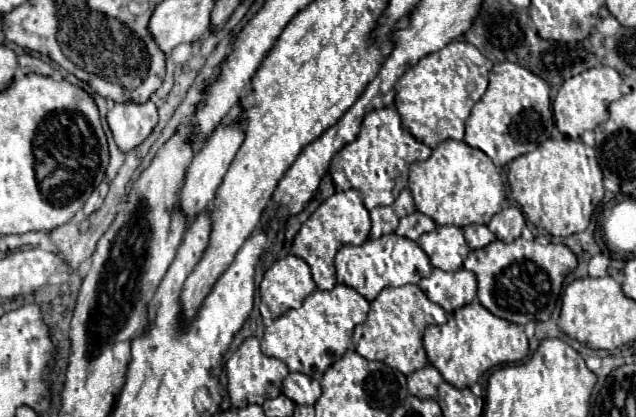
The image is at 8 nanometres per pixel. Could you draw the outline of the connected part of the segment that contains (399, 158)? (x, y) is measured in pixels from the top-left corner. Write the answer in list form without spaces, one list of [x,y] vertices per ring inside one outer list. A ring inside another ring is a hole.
[[[374,109],[364,117],[358,137],[342,151],[338,151],[338,155],[334,155],[329,173],[336,191],[356,189],[362,193],[366,209],[372,209],[378,205],[392,205],[398,193],[408,185],[410,163],[418,159],[428,159],[431,153],[431,149],[414,139],[402,127],[396,109]]]

